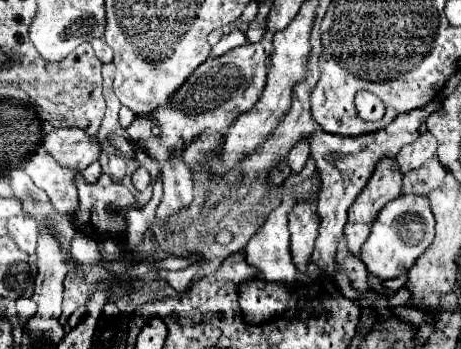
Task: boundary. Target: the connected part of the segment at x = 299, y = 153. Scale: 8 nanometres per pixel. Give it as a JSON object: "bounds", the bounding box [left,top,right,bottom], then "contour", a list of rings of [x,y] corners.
{"bounds":[287,139,309,173],"contour":[[[301,139],[301,141],[297,141],[297,143],[293,145],[293,149],[291,149],[289,157],[287,157],[287,163],[289,163],[291,171],[293,171],[293,173],[301,171],[301,169],[305,167],[307,157],[309,157],[309,143],[307,143],[307,139]]]}

